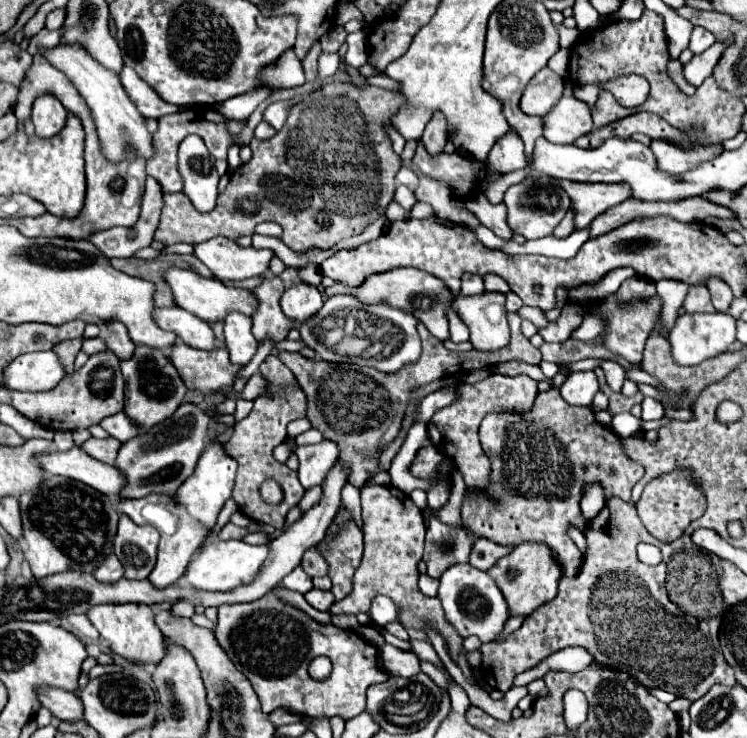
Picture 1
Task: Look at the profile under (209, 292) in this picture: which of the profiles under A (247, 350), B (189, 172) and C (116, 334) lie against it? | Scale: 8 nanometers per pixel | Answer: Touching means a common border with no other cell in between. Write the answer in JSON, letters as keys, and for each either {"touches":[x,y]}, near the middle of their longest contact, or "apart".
{"A":{"touches":[236,311]},"B":"apart","C":"apart"}

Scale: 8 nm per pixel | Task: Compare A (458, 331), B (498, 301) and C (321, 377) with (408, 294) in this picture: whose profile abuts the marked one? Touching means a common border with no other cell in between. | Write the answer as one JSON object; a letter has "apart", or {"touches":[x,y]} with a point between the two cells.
{"A":{"touches":[447,323]},"B":{"touches":[452,302]},"C":{"touches":[430,332]}}

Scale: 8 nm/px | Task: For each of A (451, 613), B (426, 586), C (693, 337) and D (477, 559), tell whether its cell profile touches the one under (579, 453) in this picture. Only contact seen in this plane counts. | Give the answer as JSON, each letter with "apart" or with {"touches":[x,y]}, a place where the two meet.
{"A":{"touches":[453,565]},"B":{"touches":[432,576]},"C":"apart","D":{"touches":[490,541]}}

